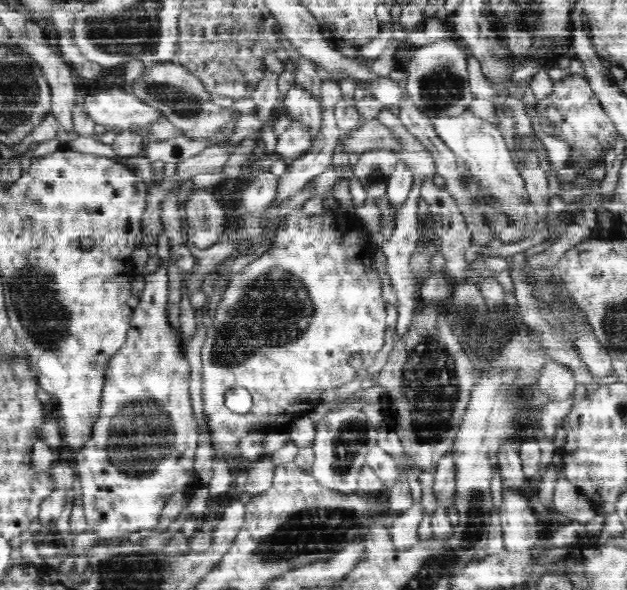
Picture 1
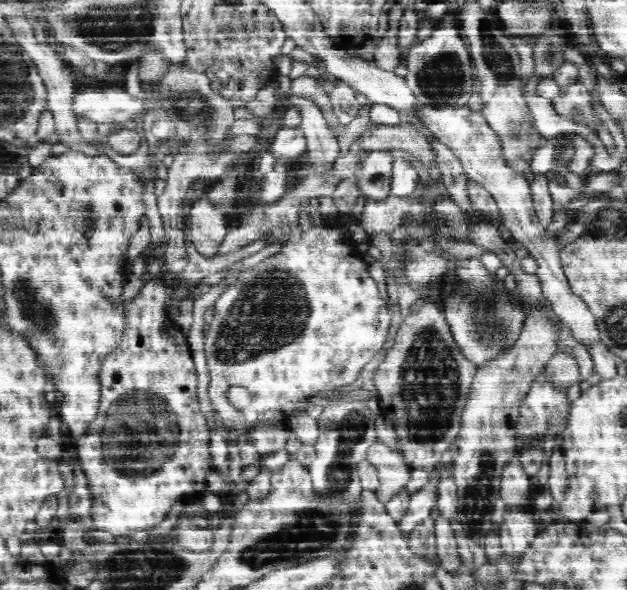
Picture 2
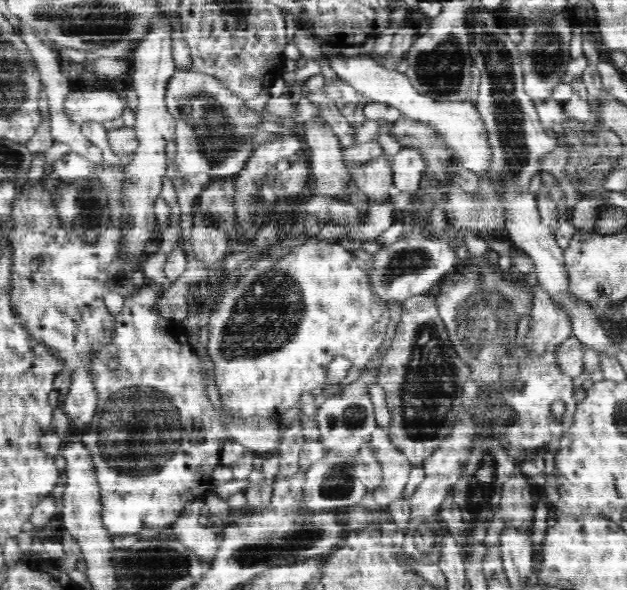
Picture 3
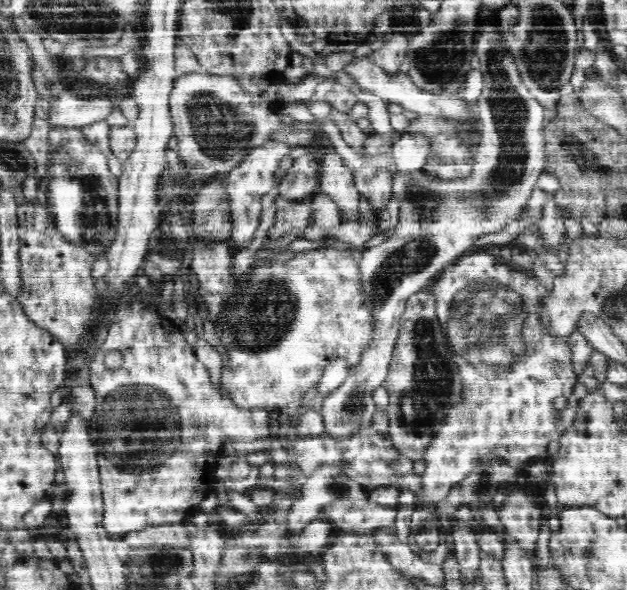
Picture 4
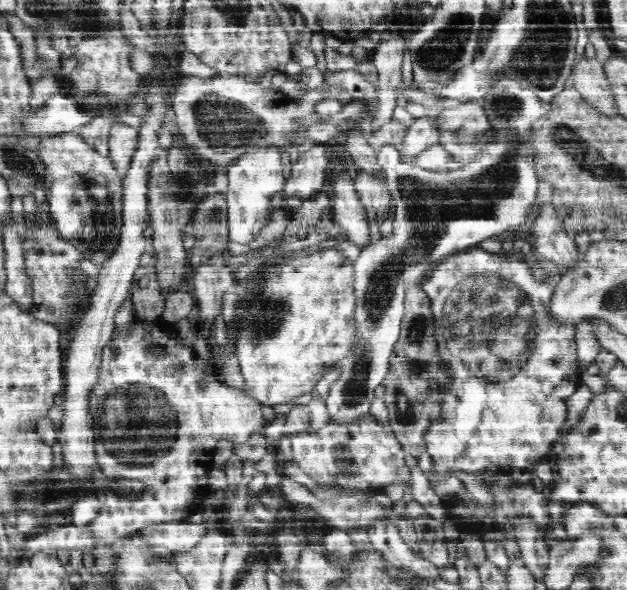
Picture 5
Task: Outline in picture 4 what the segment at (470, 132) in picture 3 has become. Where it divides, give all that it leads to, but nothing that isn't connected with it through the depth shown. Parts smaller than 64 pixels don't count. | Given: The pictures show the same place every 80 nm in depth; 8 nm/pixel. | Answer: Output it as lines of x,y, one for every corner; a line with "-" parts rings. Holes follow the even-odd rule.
362,57
361,59
355,59
350,66
347,66
346,72
352,74
352,77
358,81
358,84
362,85
366,90
370,90
374,94
380,96
384,101
397,102
401,104
405,109
415,111
420,115
426,114
446,114
446,115
466,115
466,102
456,98
456,96
450,96
445,92
434,93
429,90
424,90
419,86
412,83
412,80
408,75
401,73
396,78
387,76
379,66
369,57

